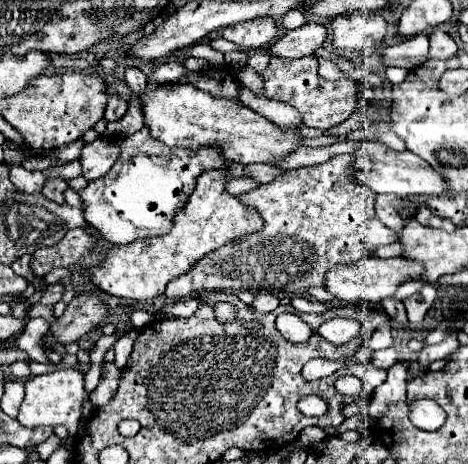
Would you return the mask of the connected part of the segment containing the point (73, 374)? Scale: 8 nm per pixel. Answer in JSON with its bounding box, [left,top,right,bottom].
[17,370,87,436]

